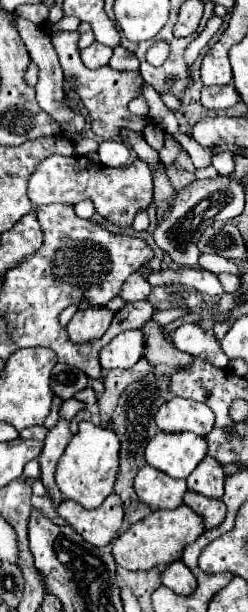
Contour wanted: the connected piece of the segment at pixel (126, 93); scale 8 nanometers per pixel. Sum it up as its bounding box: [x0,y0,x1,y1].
[52,32,148,140]

